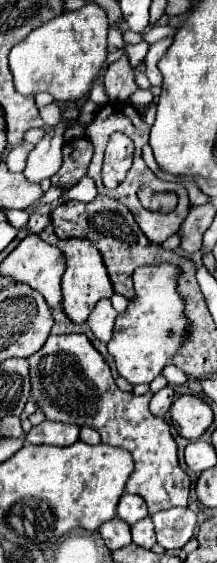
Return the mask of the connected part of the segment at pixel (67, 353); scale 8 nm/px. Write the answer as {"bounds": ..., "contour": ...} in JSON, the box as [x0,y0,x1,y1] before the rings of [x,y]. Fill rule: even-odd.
{"bounds":[27,334,191,516],"contour":[[[85,334],[49,336],[45,346],[29,356],[27,362],[31,370],[31,400],[47,420],[91,426],[101,434],[103,444],[131,452],[135,468],[125,488],[147,502],[149,516],[173,506],[185,508],[189,504],[191,478],[177,462],[177,444],[171,436],[169,424],[149,412],[149,400],[153,394],[147,392],[145,396],[135,396],[121,392],[113,380],[109,364]]]}

